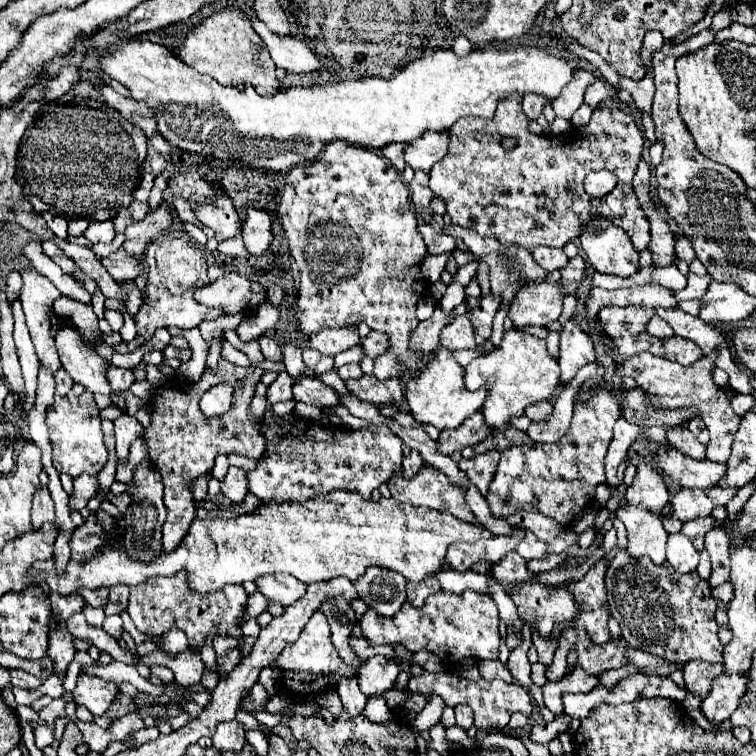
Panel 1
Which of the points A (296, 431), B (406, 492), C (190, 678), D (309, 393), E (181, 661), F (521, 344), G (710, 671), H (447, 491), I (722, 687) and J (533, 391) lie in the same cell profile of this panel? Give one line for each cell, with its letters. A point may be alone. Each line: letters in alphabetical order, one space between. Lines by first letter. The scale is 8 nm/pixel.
A
B H
C E
D
F J
G
I

